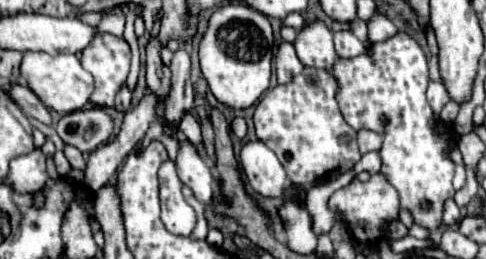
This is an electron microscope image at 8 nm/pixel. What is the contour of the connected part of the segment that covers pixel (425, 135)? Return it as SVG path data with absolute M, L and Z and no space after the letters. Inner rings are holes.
M396 32L392 38L388 38L384 42L370 44L370 48L356 58L338 58L336 64L332 66L330 74L334 76L334 80L338 84L336 100L338 100L344 120L356 132L366 128L376 134L382 134L382 148L380 148L382 174L398 190L400 204L414 214L416 224L434 232L440 226L442 204L454 196L452 176L454 176L456 164L448 156L448 150L452 146L452 142L450 142L452 128L442 124L434 116L432 106L426 100L426 88L428 88L430 80L428 80L428 58L426 58L422 46L410 34ZM382 116L388 118L388 124L382 124L382 120L380 120ZM422 204L428 204L430 208L424 210Z

